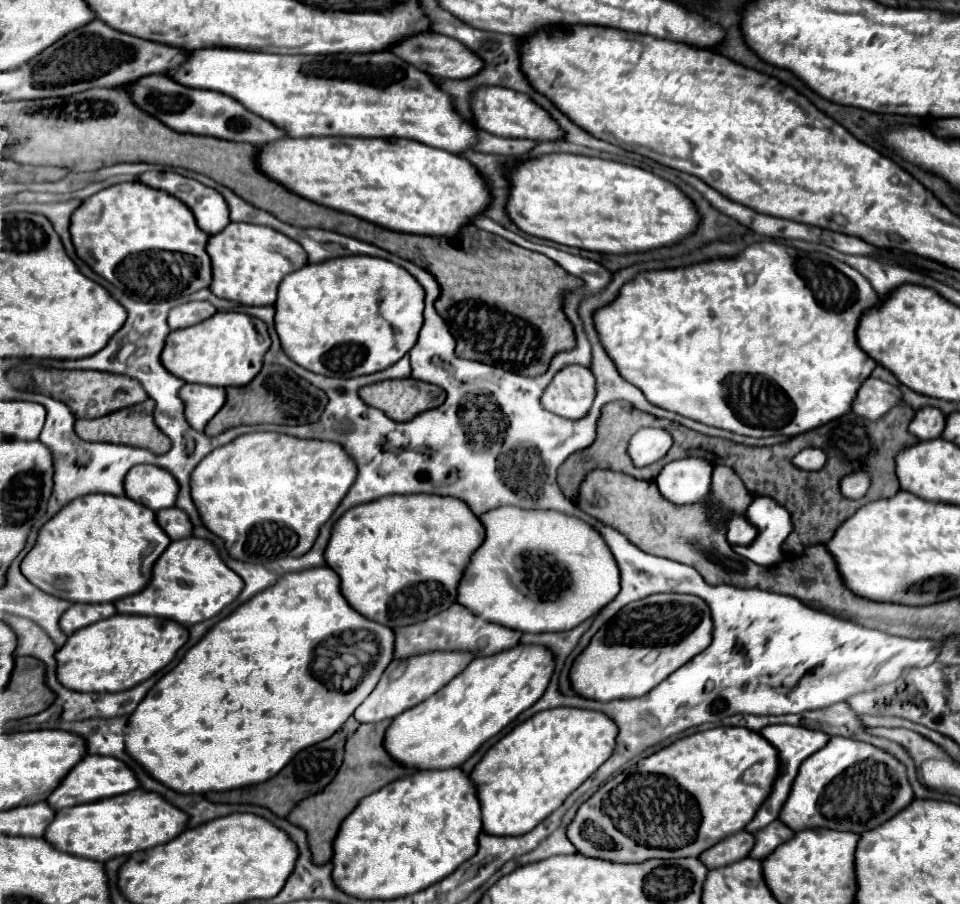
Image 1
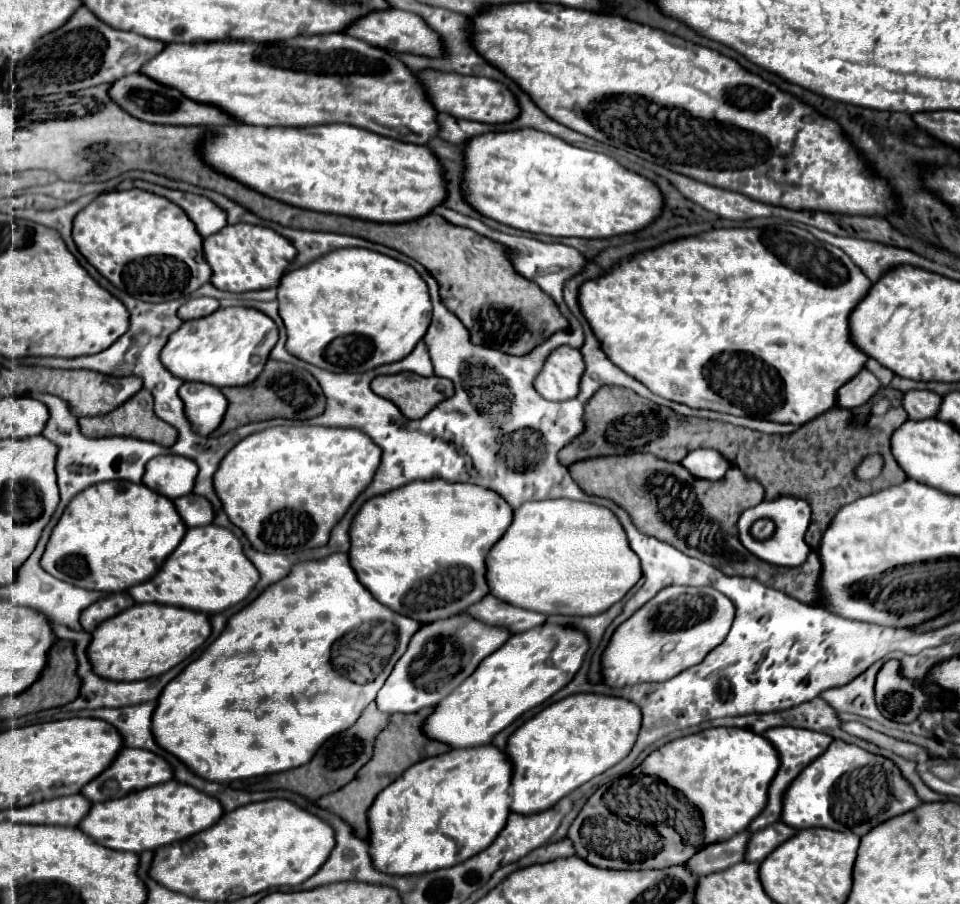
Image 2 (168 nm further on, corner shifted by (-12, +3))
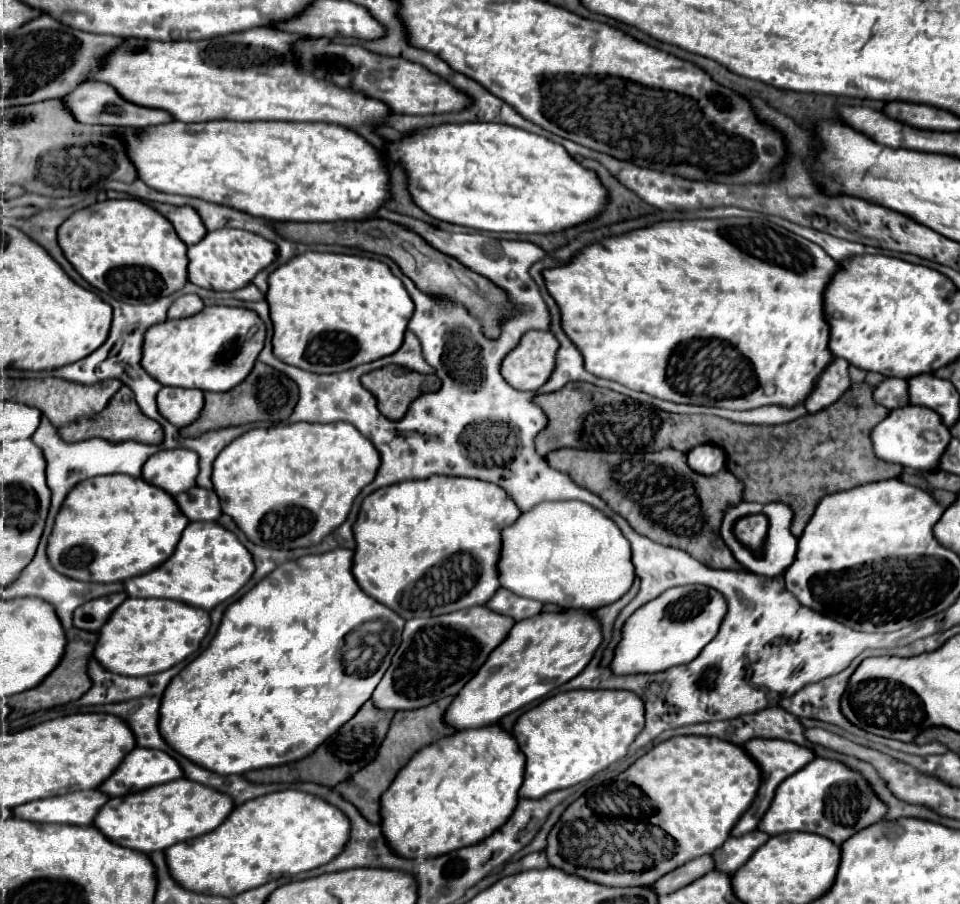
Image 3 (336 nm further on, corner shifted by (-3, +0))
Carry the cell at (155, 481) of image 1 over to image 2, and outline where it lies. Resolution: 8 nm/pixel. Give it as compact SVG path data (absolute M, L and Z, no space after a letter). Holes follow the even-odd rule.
M164 454L164 456L152 458L152 462L148 462L148 470L146 470L142 482L148 488L164 494L166 498L176 500L176 498L192 492L196 474L198 474L198 466L192 458Z

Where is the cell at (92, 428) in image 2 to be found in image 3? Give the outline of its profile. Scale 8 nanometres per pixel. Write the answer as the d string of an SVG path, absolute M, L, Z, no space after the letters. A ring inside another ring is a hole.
M123 385L101 413L97 413L93 419L79 419L73 425L61 427L59 435L65 441L85 441L89 437L103 437L107 441L129 441L129 439L133 439L133 441L139 441L139 443L157 445L157 443L163 441L163 427L157 421L143 415L143 411L139 409L139 405L135 401L133 391Z

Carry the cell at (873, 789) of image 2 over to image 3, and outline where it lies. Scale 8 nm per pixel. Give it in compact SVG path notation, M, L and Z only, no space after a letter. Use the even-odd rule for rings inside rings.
M815 757L811 765L805 765L795 773L795 777L787 777L783 785L775 791L775 801L771 809L763 815L759 829L769 835L779 835L787 831L809 831L831 839L841 845L857 831L877 823L887 813L887 805L875 797L869 781L859 773L847 767L837 759Z

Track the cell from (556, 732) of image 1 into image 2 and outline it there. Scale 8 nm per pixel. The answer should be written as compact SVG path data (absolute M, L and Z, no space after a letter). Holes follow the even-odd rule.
M572 694L540 710L510 736L506 746L514 764L512 812L548 810L578 786L616 766L632 750L640 724L642 712L634 702L604 694Z

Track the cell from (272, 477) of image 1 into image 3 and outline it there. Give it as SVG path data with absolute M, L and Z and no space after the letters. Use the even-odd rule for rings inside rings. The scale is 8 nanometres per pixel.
M289 423L289 425L275 425L275 427L269 427L269 429L251 429L251 431L243 433L241 437L237 437L235 441L231 441L223 449L223 453L219 453L219 457L215 459L211 481L213 481L213 489L221 497L223 513L229 515L237 523L237 527L247 535L247 539L251 543L263 545L263 547L271 547L271 549L297 549L297 547L317 545L325 535L329 535L333 529L337 529L347 519L347 513L349 513L349 509L353 505L353 499L359 495L359 491L367 483L373 481L377 467L379 467L379 451L351 423L327 423L327 425L319 425L319 423Z

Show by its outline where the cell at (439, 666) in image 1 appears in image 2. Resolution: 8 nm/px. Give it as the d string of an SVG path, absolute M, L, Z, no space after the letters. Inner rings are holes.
M454 614L452 618L424 624L410 640L406 654L396 662L392 674L378 692L376 704L382 712L418 712L428 706L436 706L448 694L452 694L478 664L496 652L512 632L504 626L484 624L470 614Z

